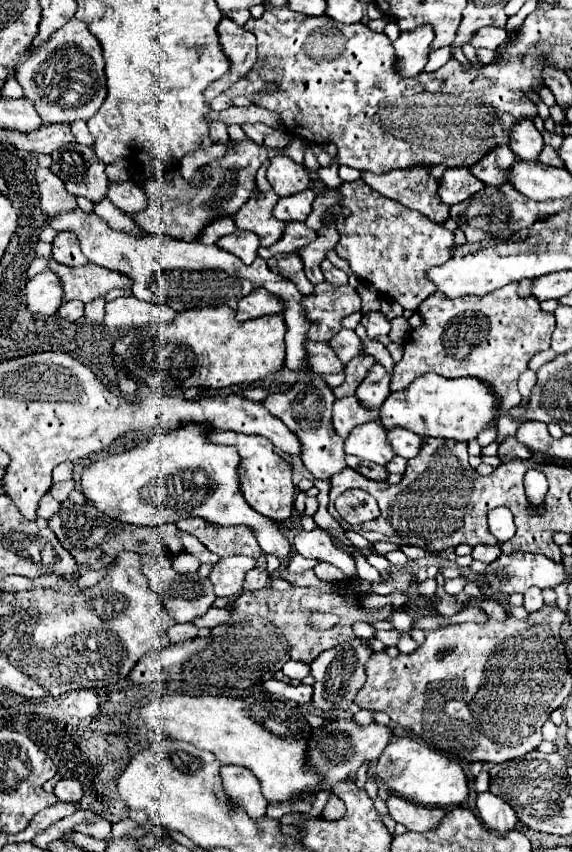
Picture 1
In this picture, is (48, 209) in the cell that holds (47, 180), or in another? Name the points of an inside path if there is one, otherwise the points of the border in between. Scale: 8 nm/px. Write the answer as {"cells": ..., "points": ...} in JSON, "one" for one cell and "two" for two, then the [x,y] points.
{"cells":"one","points":[[48,194]]}

